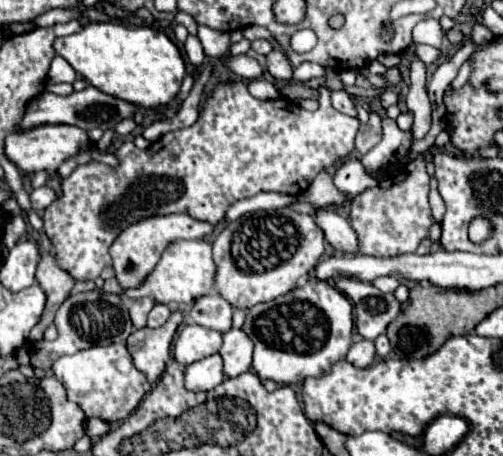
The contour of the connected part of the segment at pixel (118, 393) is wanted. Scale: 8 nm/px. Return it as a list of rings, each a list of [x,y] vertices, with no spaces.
[[[126,344],[92,346],[70,356],[62,356],[52,364],[52,372],[64,384],[68,398],[76,402],[88,418],[96,416],[110,424],[120,424],[118,420],[126,420],[140,404],[144,394],[152,388],[146,374],[134,366]]]

